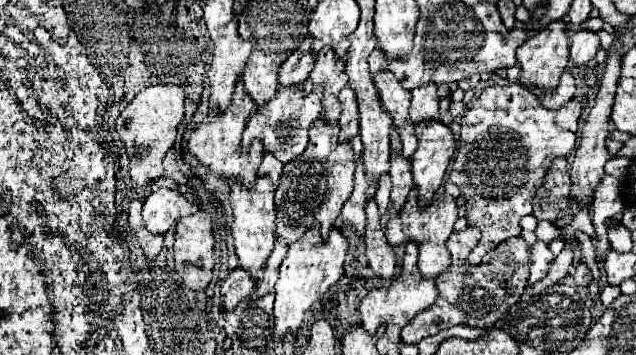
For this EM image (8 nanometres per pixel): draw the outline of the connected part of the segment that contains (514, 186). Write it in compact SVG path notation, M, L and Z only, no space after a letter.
M521 84L489 86L465 112L465 116L461 118L459 150L457 156L453 158L449 180L459 186L461 196L465 198L467 222L481 230L481 240L475 246L475 250L469 254L473 264L481 262L483 254L493 250L499 242L521 234L519 220L531 214L533 194L543 184L543 178L551 168L553 160L559 156L567 156L575 148L579 114L581 114L581 104L577 100L571 100L559 110L545 110L537 100L537 96L527 88L523 88Z

